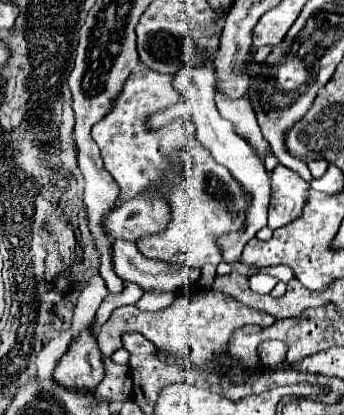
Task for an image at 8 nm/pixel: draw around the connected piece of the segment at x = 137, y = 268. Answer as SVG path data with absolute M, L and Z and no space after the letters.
M127 239L113 241L113 269L123 281L137 283L145 293L177 291L185 284L198 282L201 278L199 269L149 261L139 253L135 243Z

